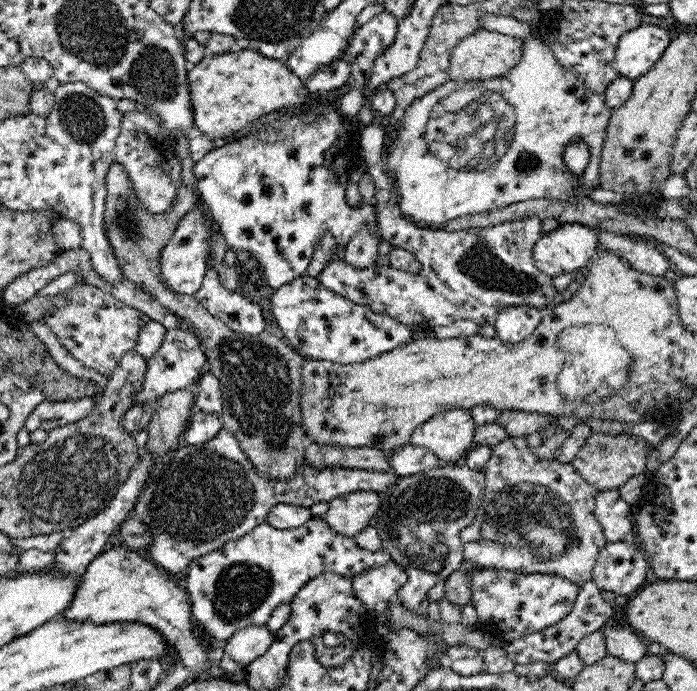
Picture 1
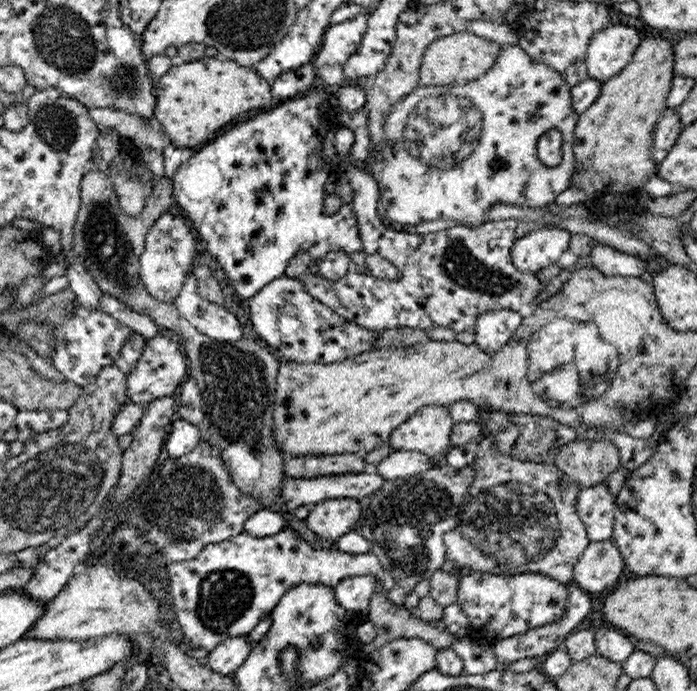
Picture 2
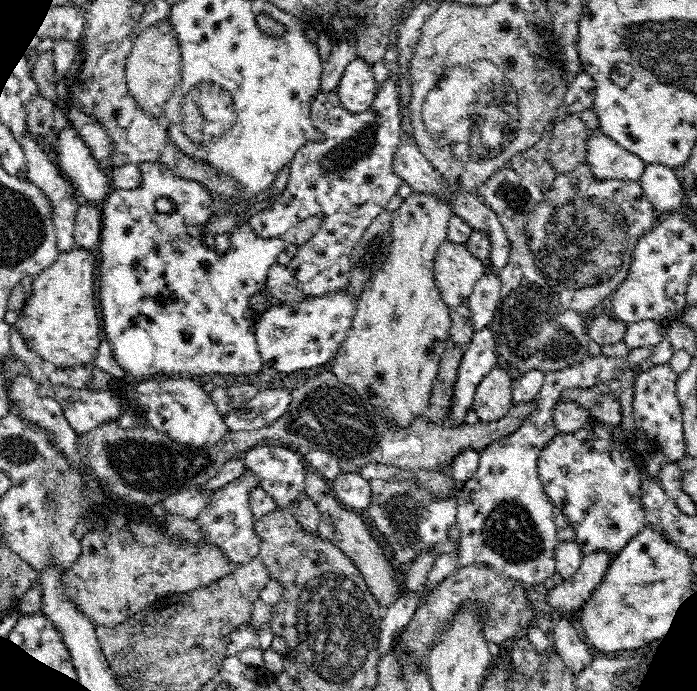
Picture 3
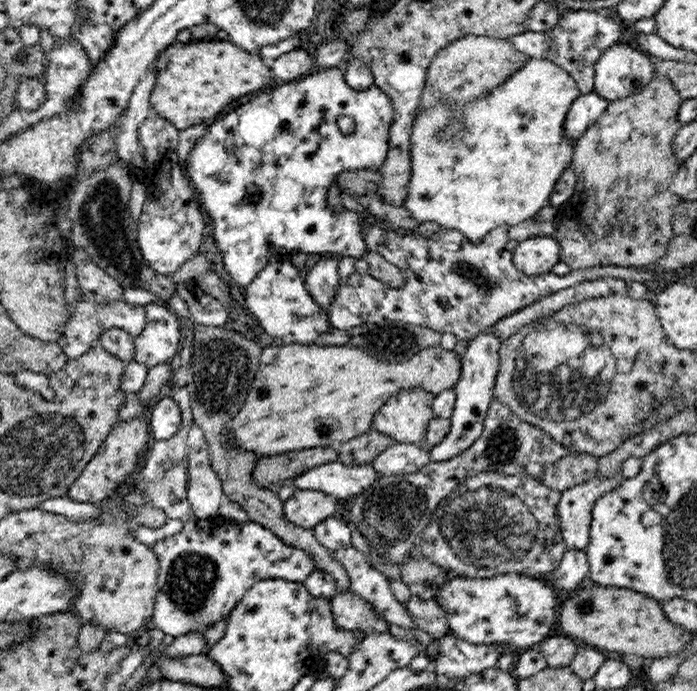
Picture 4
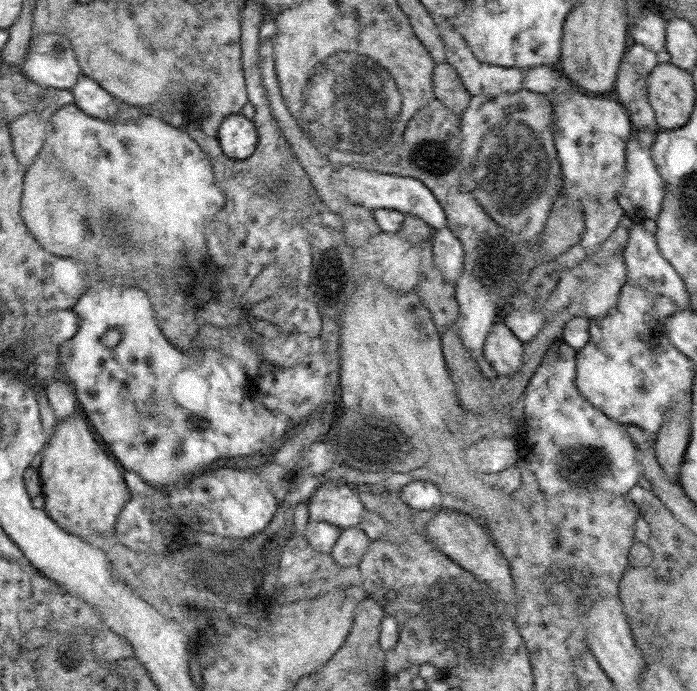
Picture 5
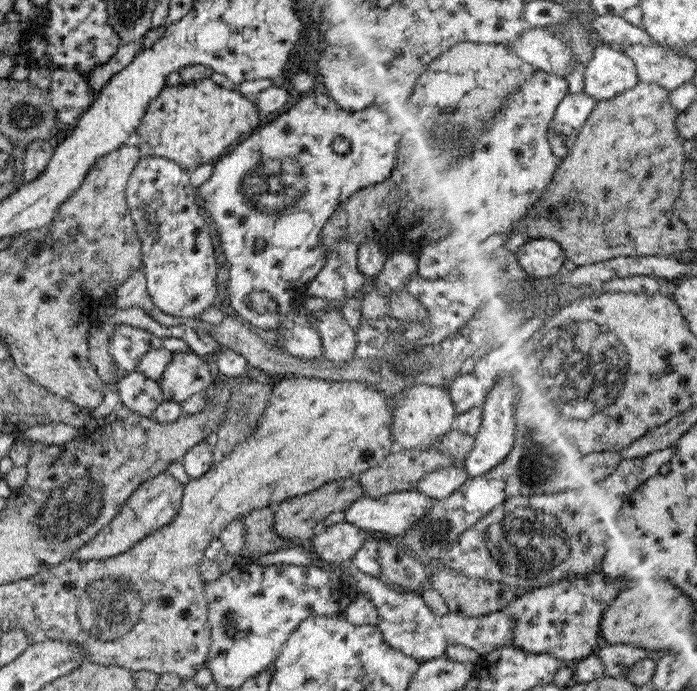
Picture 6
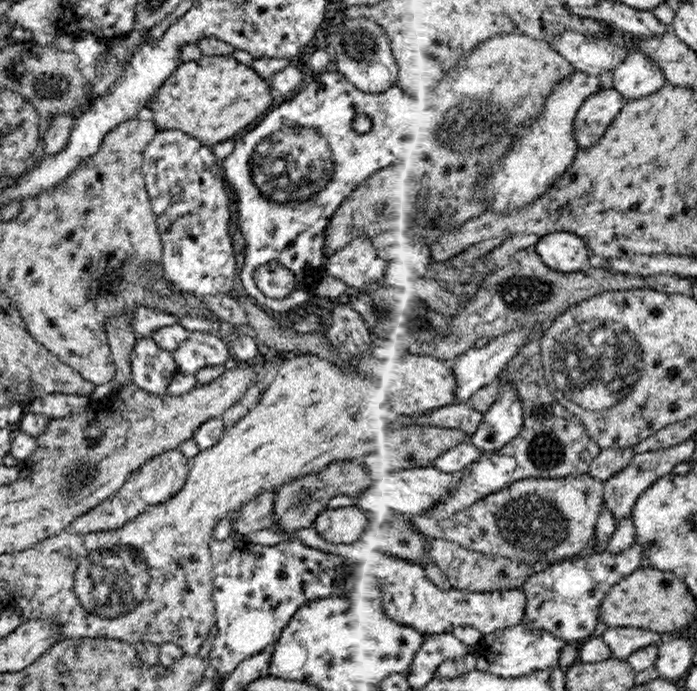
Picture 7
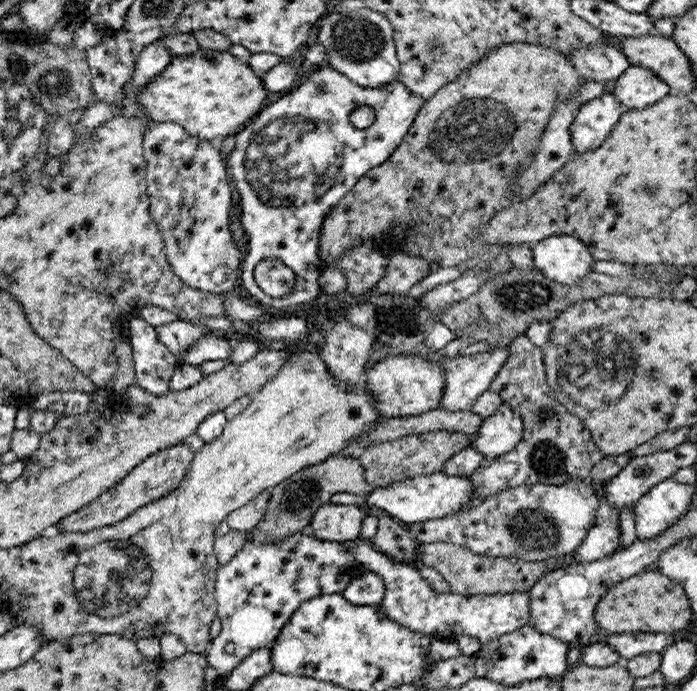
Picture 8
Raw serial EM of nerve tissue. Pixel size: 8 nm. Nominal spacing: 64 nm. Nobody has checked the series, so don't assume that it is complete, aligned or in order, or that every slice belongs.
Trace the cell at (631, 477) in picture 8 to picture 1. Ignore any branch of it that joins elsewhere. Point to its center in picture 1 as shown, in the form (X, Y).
(612, 514)

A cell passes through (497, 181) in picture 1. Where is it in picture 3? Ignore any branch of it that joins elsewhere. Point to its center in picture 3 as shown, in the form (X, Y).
(242, 107)

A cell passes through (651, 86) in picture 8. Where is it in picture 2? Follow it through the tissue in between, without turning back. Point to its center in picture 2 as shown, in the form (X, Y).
(609, 50)

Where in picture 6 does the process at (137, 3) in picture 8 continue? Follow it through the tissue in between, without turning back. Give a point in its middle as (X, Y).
(130, 8)

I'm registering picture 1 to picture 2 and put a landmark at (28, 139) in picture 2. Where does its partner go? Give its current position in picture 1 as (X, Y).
(55, 128)

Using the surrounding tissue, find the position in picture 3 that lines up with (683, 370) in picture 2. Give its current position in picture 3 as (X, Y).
(531, 17)

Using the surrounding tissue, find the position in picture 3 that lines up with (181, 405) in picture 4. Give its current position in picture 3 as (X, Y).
(348, 471)

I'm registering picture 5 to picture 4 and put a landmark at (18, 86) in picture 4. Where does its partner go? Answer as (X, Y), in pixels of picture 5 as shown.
(98, 663)

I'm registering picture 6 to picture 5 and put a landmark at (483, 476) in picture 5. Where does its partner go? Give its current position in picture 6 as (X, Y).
(216, 524)

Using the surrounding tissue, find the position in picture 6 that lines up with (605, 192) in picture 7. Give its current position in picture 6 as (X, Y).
(581, 198)

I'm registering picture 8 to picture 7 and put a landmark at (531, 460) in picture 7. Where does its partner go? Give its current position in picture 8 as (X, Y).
(531, 464)

